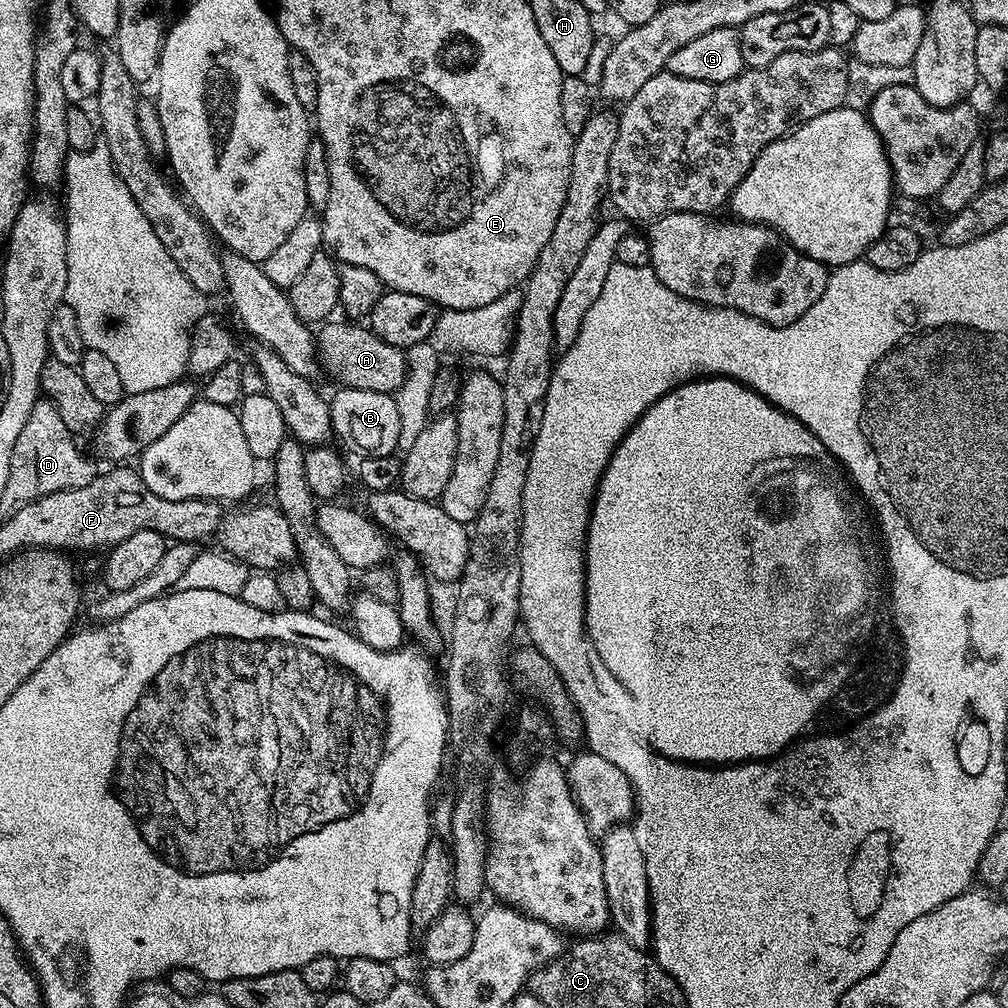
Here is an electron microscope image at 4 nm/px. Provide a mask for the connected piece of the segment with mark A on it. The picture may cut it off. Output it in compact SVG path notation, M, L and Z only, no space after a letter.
M341 320L323 323L318 330L318 356L325 368L340 380L343 387L380 393L395 393L407 373L407 355L403 349L383 342L362 324Z

